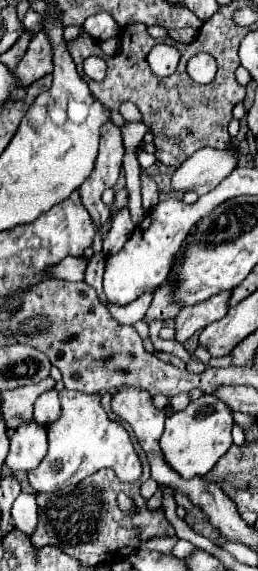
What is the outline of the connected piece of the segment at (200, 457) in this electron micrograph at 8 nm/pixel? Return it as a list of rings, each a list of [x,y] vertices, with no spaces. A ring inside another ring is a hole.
[[[198,398],[188,404],[186,410],[166,418],[166,430],[160,438],[160,446],[166,462],[182,476],[192,478],[196,474],[204,476],[212,466],[228,452],[232,446],[232,410],[218,398]]]

